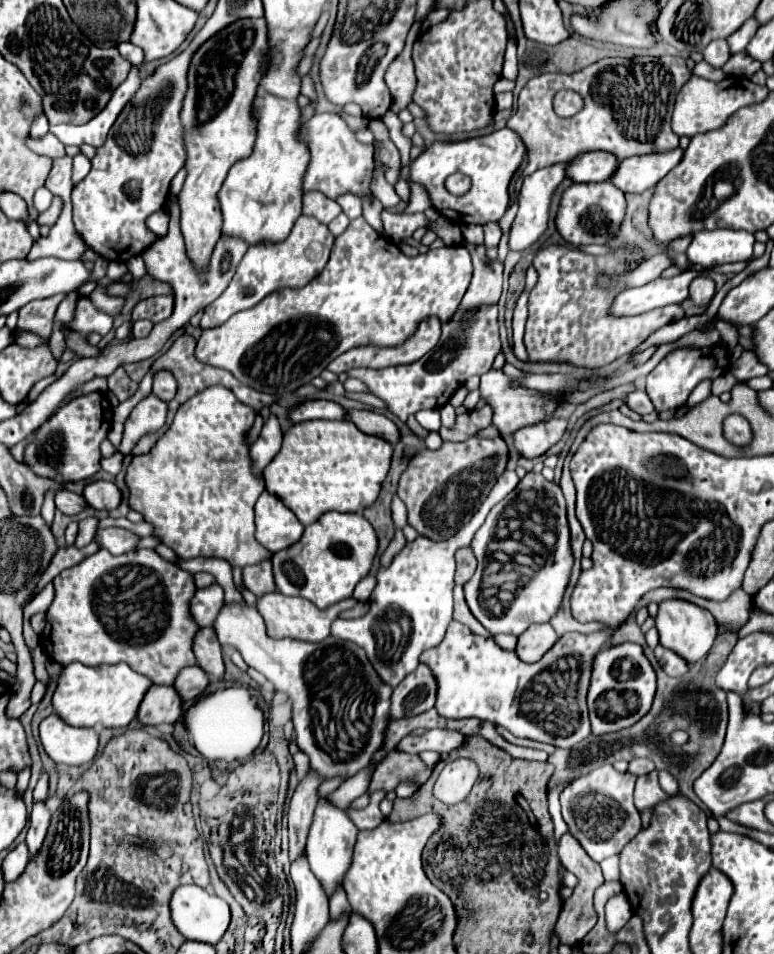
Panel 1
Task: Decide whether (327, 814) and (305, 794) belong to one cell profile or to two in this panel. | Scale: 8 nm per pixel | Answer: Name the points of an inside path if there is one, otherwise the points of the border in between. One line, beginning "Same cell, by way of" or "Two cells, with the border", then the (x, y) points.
Two cells, with the border (305, 856), (307, 838), (310, 832), (310, 827), (313, 823), (314, 813), (319, 798)

